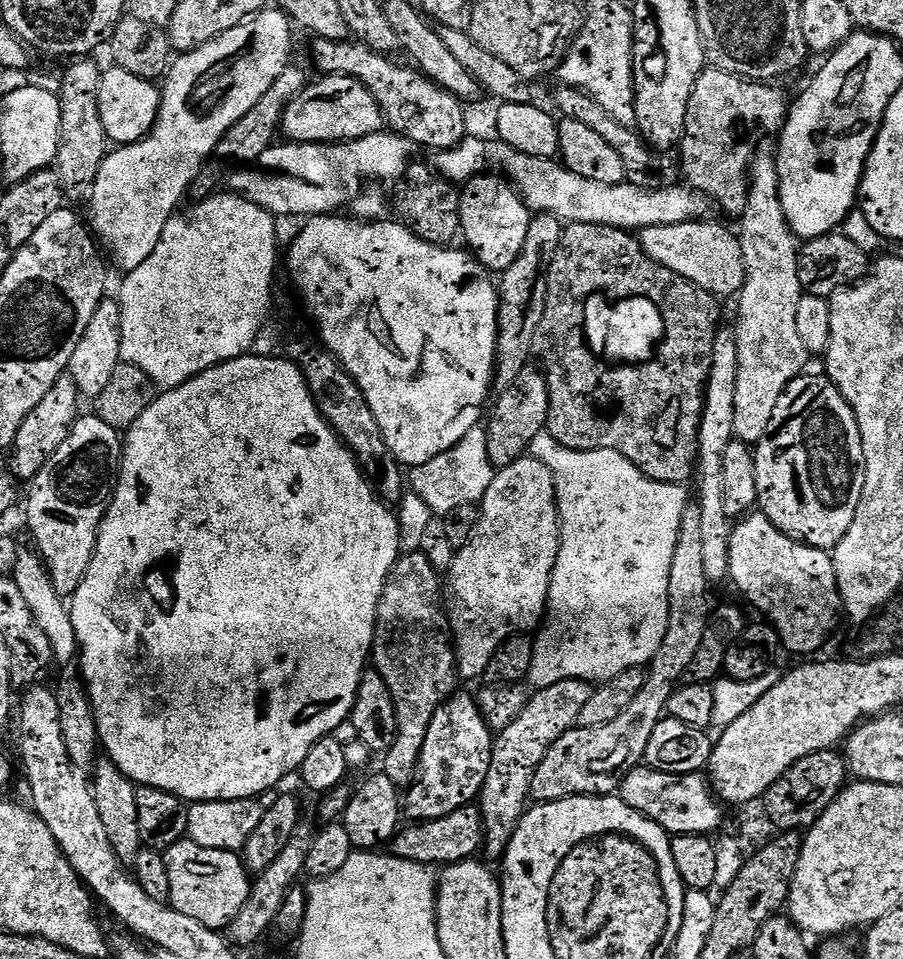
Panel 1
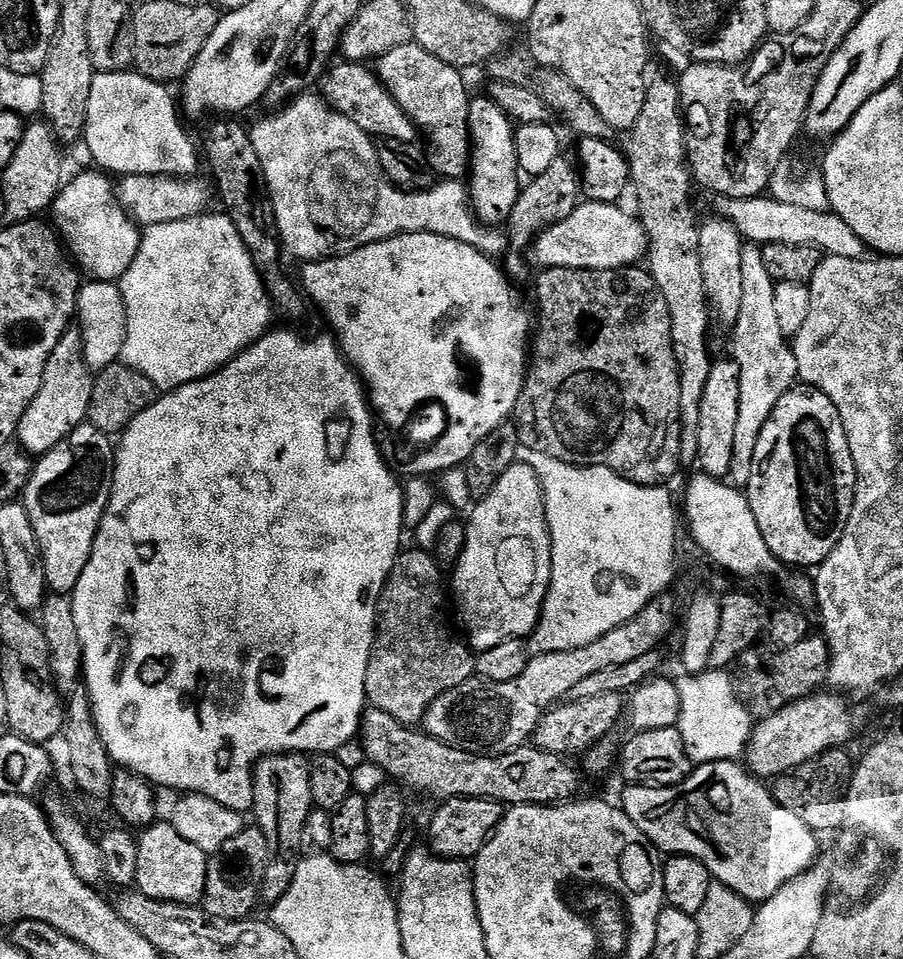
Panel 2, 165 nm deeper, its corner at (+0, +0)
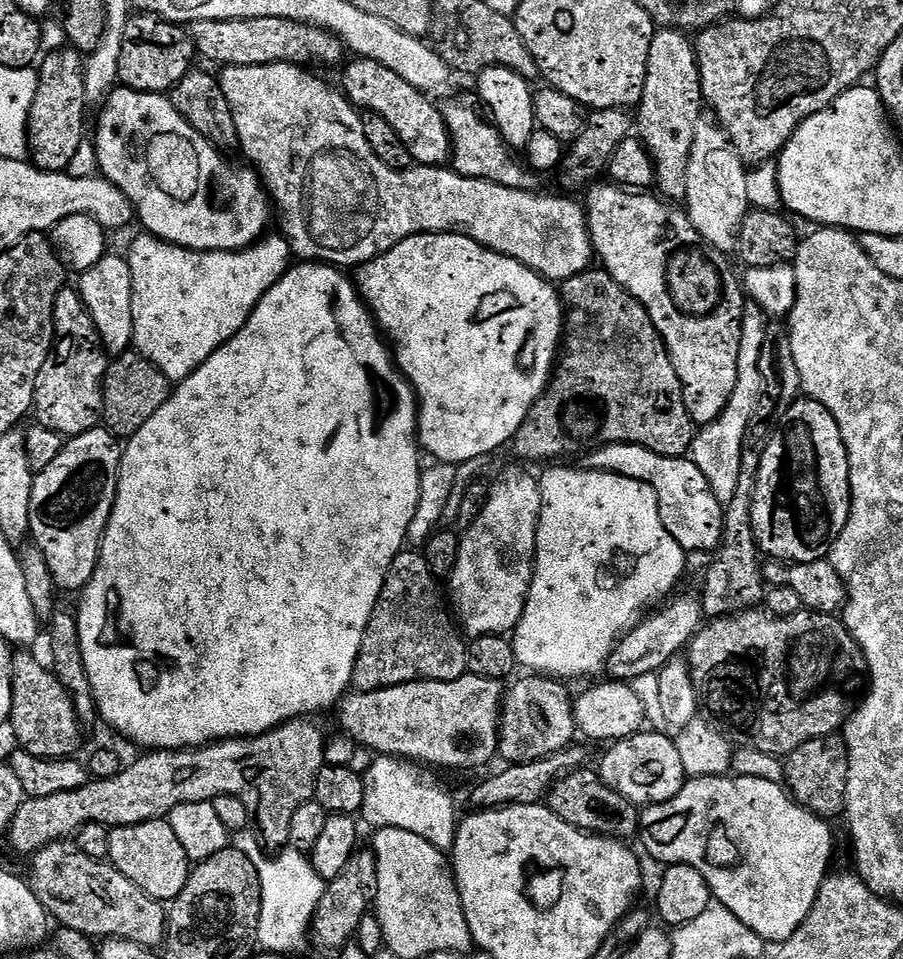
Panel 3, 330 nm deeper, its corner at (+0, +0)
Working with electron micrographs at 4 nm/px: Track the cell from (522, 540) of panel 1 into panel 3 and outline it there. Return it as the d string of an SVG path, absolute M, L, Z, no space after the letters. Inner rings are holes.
M508 468L496 481L491 481L488 501L486 506L482 506L482 514L478 514L475 522L460 536L458 562L450 577L450 608L459 627L469 637L503 636L511 633L522 618L528 591L532 585L541 510L540 482L535 475L532 477L520 468Z

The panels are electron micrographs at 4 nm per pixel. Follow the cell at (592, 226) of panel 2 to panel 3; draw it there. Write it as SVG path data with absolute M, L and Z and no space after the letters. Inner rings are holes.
M263 64L262 66L224 66L218 72L222 94L226 96L226 102L230 104L230 110L234 114L234 126L238 126L239 147L244 148L245 154L252 159L250 161L251 167L258 173L271 203L278 213L278 220L280 216L280 224L284 227L282 235L292 247L293 253L301 261L319 262L333 266L345 266L344 264L359 266L386 254L386 250L398 246L398 242L411 236L417 236L423 232L456 232L459 236L465 236L478 242L484 248L494 250L506 258L514 258L518 262L522 262L522 266L534 270L549 282L563 282L589 271L591 264L588 263L594 260L594 253L592 251L592 239L588 237L588 217L581 205L579 208L574 201L563 200L560 196L540 196L541 194L536 192L523 192L522 190L507 188L501 184L491 184L485 180L459 176L448 166L438 168L413 166L402 172L394 170L390 166L386 166L386 162L382 162L378 158L378 154L374 154L374 150L370 150L370 146L366 142L361 113L353 107L348 97L339 91L336 93L327 88L322 81L315 80L314 77L303 71L306 70L294 64Z

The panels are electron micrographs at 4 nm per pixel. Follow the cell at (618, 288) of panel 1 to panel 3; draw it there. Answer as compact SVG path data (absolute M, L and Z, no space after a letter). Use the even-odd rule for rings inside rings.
M589 270L563 281L558 291L564 306L562 353L548 387L516 432L517 454L524 460L560 462L563 456L579 457L601 444L637 444L654 450L654 454L687 457L694 425L686 410L684 387L642 302L618 286L612 275L603 270Z

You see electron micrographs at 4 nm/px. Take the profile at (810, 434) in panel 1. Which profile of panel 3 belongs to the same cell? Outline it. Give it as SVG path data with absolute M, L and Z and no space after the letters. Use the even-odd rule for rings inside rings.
M807 398L793 400L783 409L779 420L780 425L773 427L767 437L756 475L756 493L752 499L756 545L765 557L786 560L790 564L822 560L831 553L852 509L850 468L842 432L838 430L838 422L834 422L834 414L830 414L826 406Z

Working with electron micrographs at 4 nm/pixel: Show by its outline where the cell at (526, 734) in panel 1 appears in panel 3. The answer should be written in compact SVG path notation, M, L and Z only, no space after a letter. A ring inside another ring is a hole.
M692 596L669 599L665 608L657 610L653 616L645 615L644 624L629 627L616 642L612 655L608 657L606 672L613 681L633 682L642 675L654 675L675 656L681 655L692 642L692 637L702 627L702 604Z

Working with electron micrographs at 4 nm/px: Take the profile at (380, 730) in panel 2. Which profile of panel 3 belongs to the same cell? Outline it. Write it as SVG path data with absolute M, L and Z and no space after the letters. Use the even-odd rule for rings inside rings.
M585 766L577 772L571 772L552 787L546 797L547 807L552 809L558 818L562 818L570 826L593 836L608 836L612 840L631 841L640 831L641 809L632 801L618 794L601 778L599 771Z

